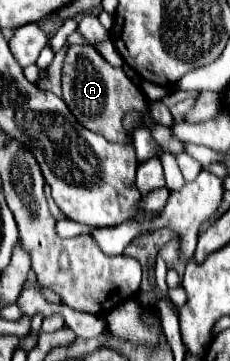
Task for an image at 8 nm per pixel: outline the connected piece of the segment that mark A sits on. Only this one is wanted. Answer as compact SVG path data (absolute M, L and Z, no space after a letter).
M91 45L69 47L63 65L63 101L85 129L99 133L111 143L133 143L133 131L125 131L123 117L127 111L149 111L149 101L143 91L123 73L121 67L109 65Z

